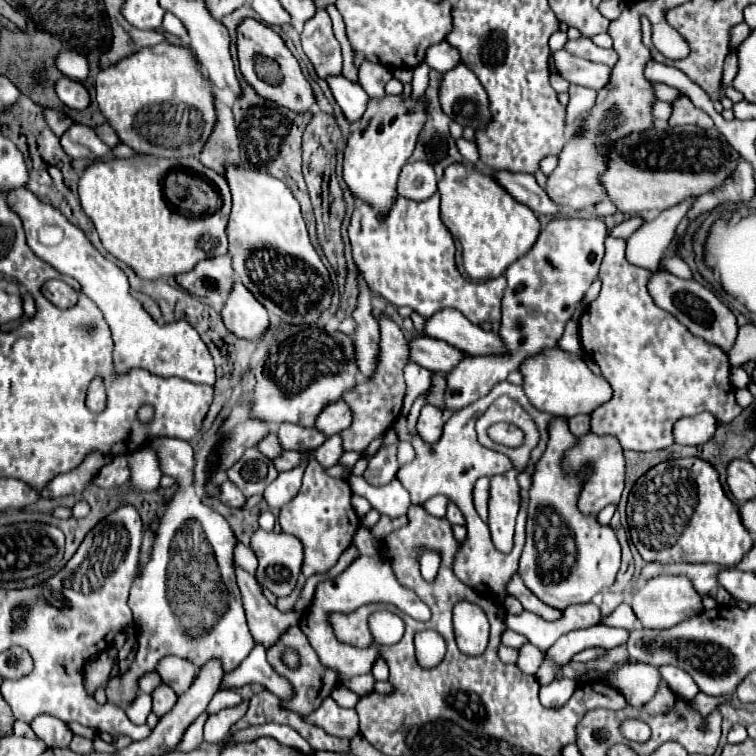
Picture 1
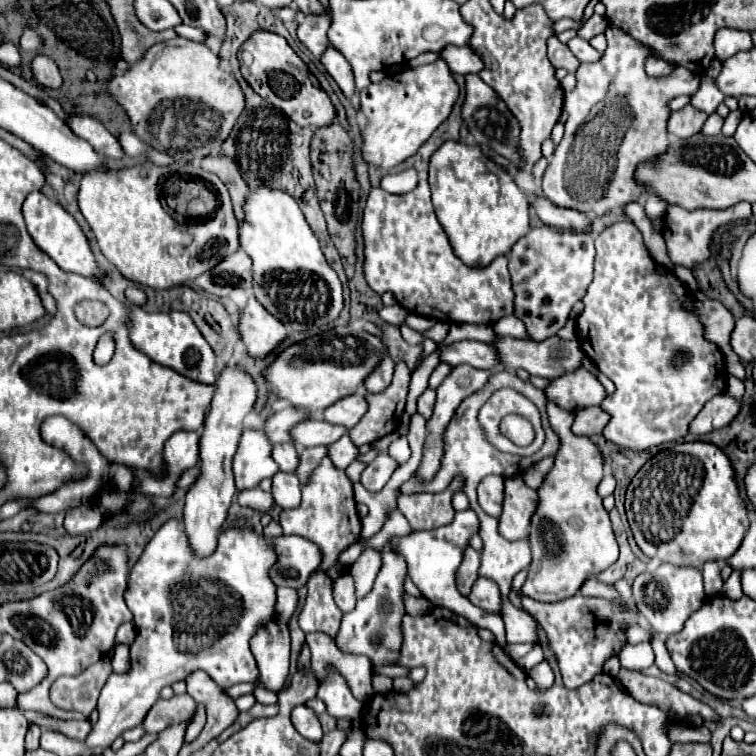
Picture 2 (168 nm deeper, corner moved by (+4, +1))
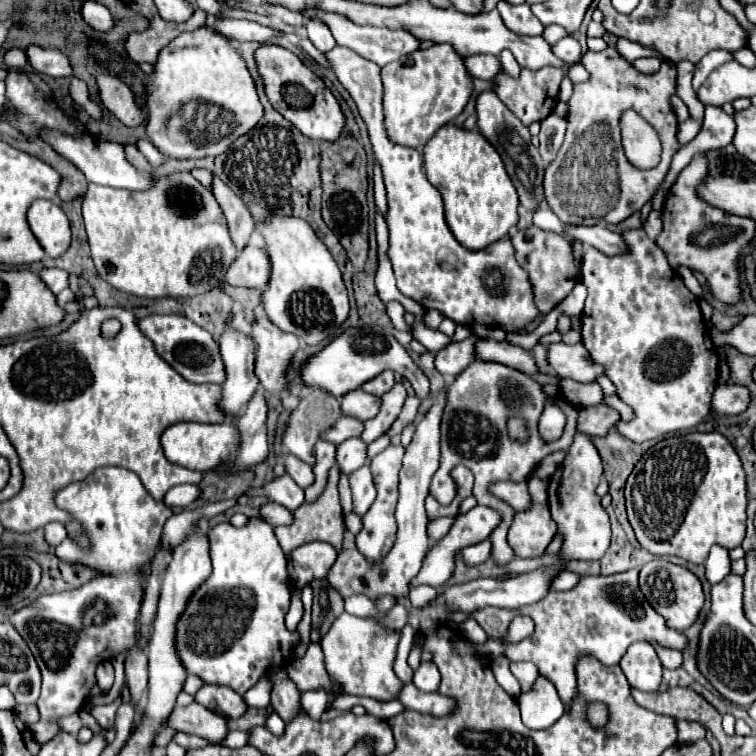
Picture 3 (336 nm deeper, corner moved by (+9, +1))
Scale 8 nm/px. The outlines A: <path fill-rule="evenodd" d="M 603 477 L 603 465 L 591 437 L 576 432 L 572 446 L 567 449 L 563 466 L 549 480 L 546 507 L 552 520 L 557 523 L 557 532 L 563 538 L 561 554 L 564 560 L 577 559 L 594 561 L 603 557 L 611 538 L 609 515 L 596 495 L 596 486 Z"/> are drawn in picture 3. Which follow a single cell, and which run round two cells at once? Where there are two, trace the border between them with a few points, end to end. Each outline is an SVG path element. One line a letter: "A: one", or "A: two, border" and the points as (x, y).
A: one

